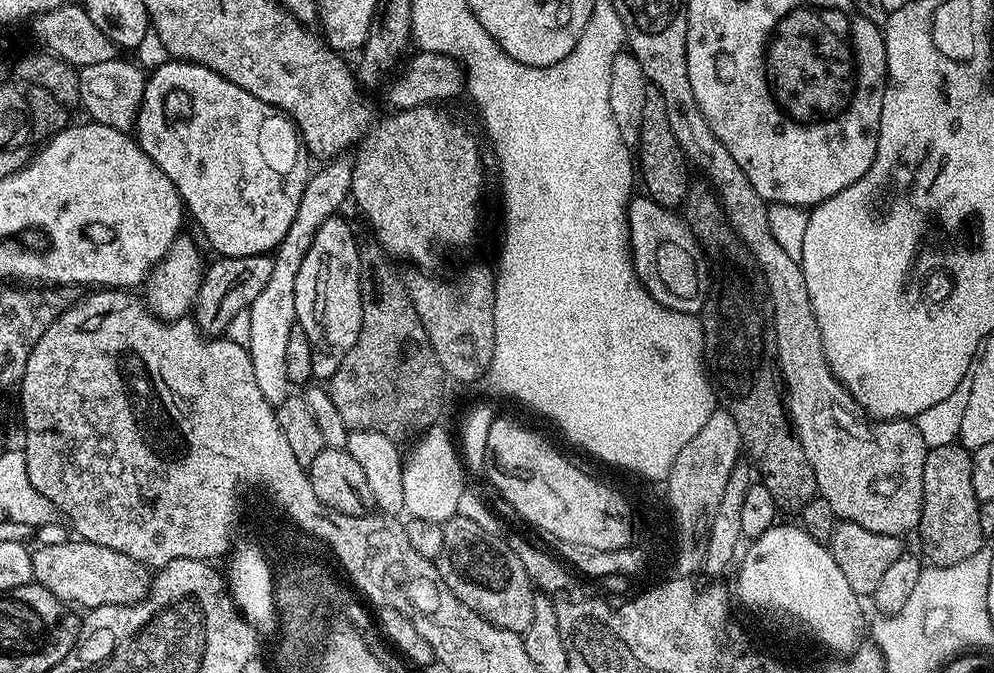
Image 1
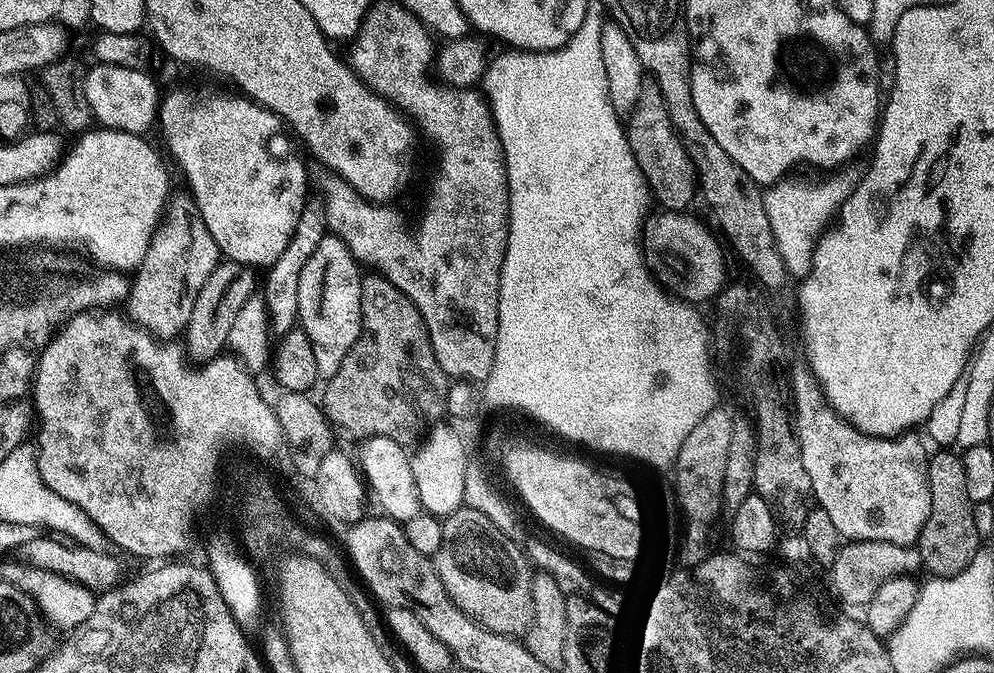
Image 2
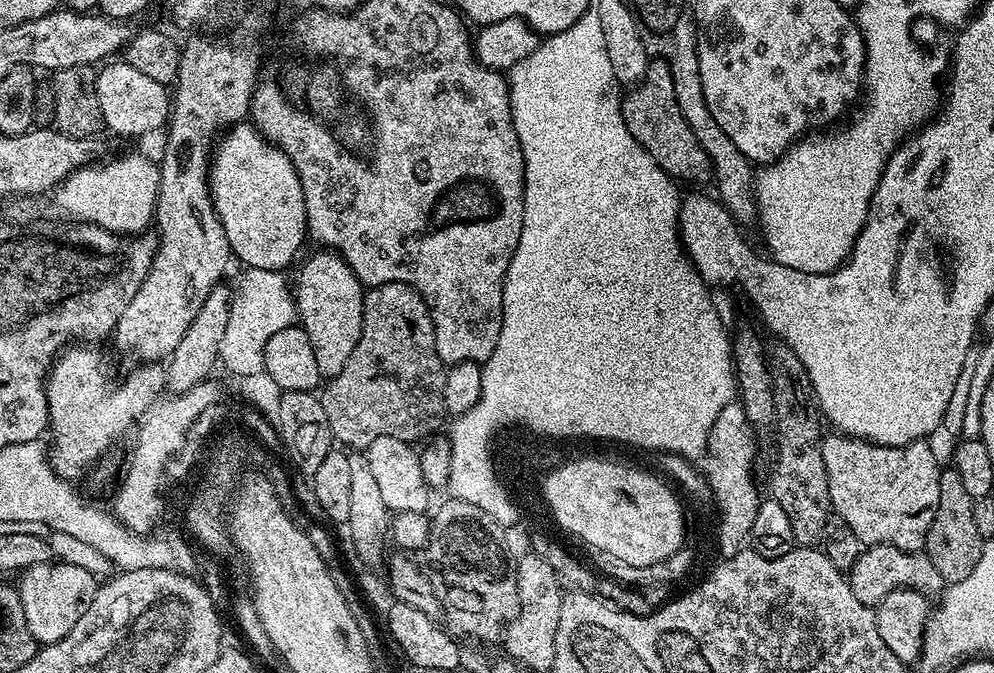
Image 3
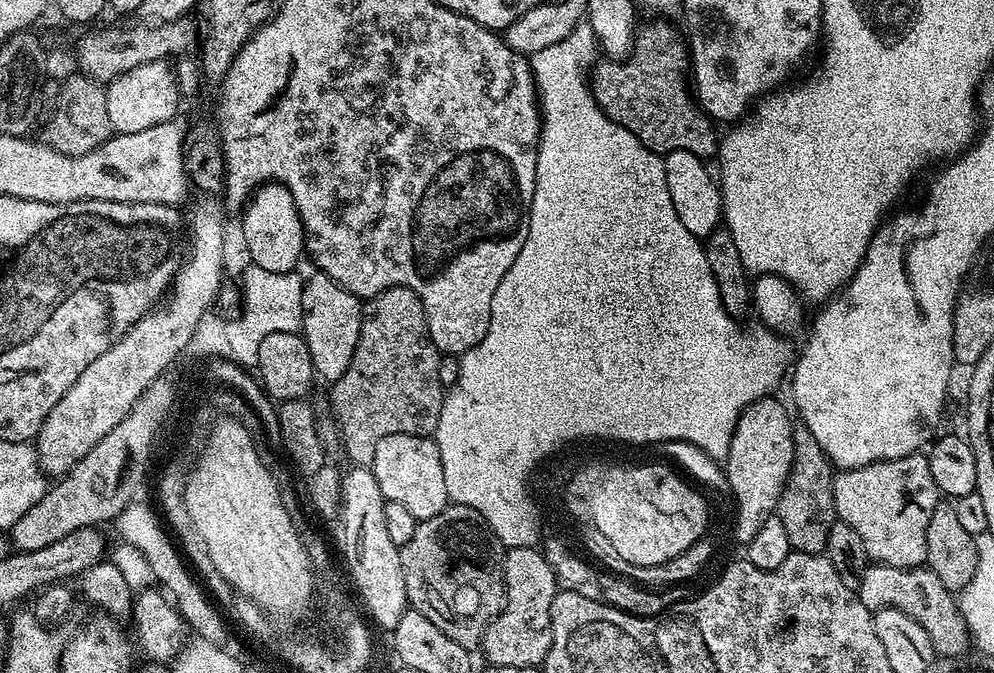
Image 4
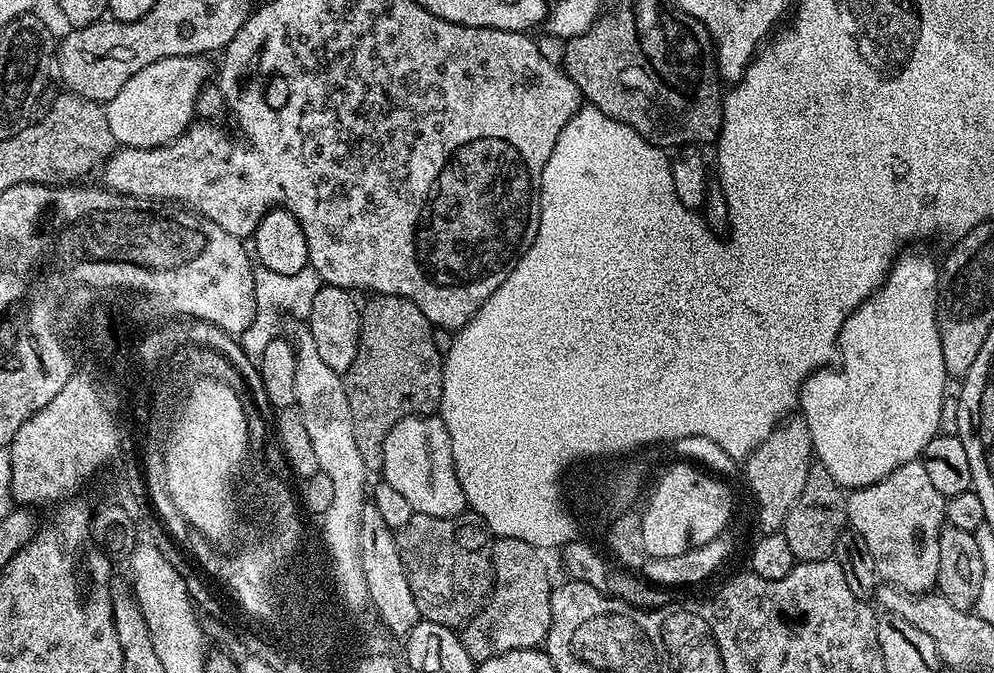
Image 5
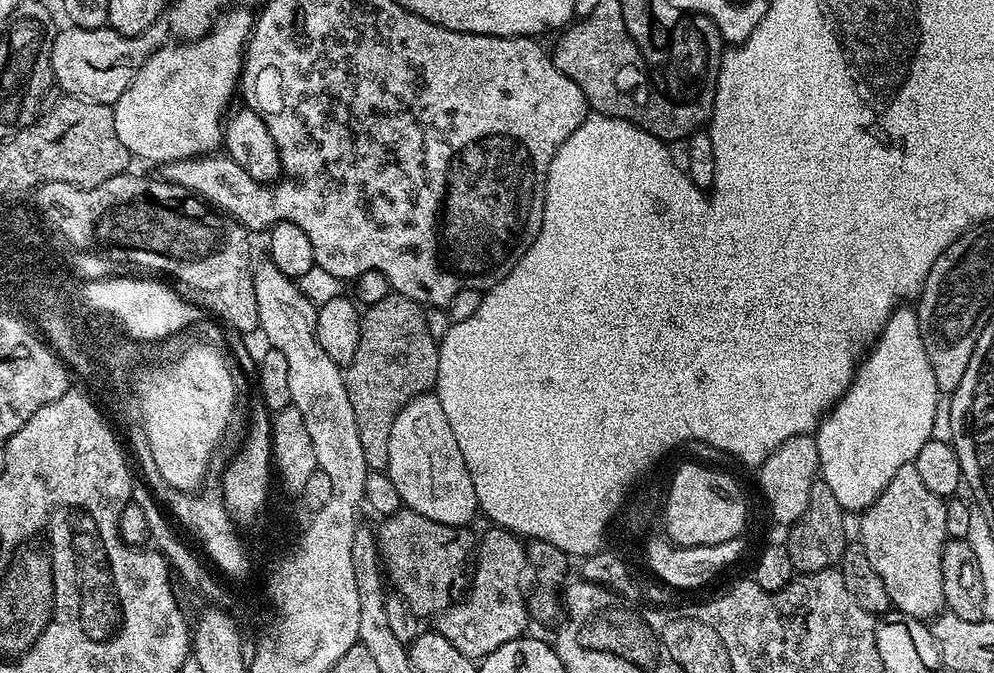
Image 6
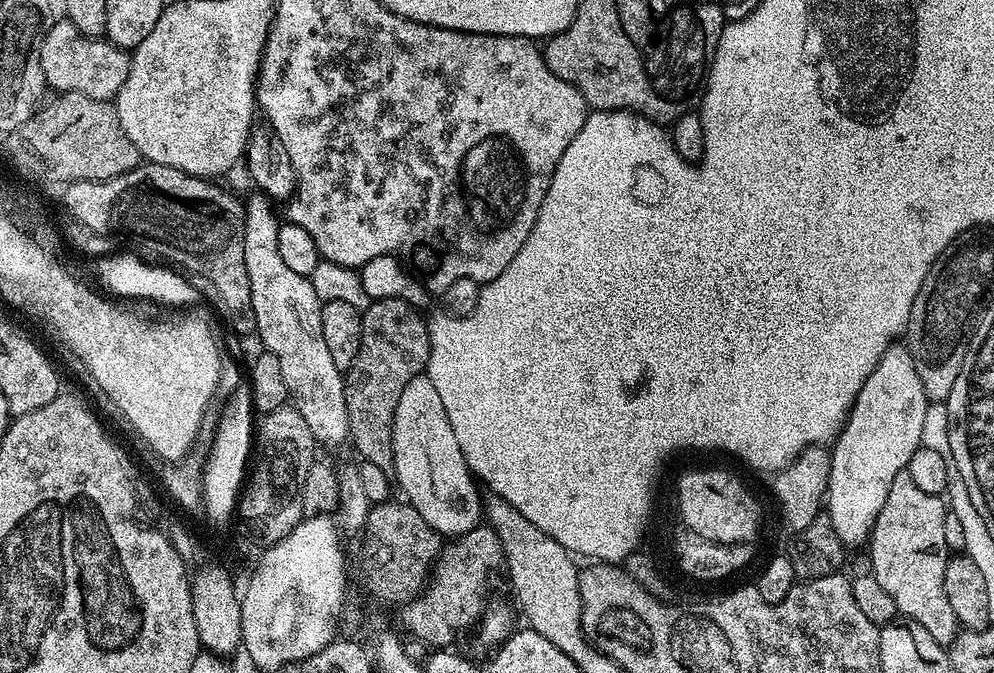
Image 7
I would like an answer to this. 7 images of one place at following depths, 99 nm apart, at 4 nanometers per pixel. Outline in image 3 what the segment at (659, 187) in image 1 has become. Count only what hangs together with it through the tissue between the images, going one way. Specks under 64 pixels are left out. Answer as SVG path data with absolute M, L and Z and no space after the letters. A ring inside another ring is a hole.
M662 58L653 59L643 81L637 83L629 92L632 93L625 95L620 105L626 130L630 130L632 137L646 149L650 158L654 158L656 165L669 176L681 181L684 179L692 184L704 184L708 180L709 183L713 179L712 160L706 150L702 150L698 138L694 138L678 106L668 63Z

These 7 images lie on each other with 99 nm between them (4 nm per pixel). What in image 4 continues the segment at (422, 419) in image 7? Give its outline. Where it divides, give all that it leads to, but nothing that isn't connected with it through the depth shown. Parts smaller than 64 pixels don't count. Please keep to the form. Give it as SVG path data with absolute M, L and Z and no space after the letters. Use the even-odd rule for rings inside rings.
M390 434L378 442L370 469L378 480L384 499L398 502L414 514L417 522L434 518L450 501L446 494L446 477L442 475L442 458L432 436L414 434Z

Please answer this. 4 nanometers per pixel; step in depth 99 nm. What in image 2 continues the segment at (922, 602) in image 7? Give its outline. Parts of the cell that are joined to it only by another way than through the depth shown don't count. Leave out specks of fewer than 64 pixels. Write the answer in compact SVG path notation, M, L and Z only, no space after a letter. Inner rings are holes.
M807 363L796 364L792 368L792 384L790 380L790 404L794 409L794 427L796 430L796 441L800 443L800 453L802 454L802 466L806 466L806 474L810 474L810 486L815 503L822 510L830 514L831 521L837 527L839 535L844 538L858 540L878 540L880 542L894 542L895 544L915 545L920 538L922 526L926 526L926 518L930 518L930 482L928 481L928 458L929 449L924 449L924 444L915 435L915 431L908 430L903 434L889 436L871 436L865 432L858 431L852 421L841 416L836 411L835 406L828 400L827 393L824 392L820 379L817 378L812 368Z

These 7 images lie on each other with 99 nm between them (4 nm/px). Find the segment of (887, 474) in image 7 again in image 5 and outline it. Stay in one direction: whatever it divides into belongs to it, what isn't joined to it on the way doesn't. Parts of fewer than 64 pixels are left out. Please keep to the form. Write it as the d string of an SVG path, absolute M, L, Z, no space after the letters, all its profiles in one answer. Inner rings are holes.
M901 255L893 263L891 270L888 272L888 277L877 288L873 296L862 306L858 306L858 310L854 310L854 314L850 314L850 318L846 318L838 341L840 368L825 366L820 371L812 373L805 380L803 386L800 387L798 408L799 411L804 411L802 419L812 439L812 451L815 459L818 461L819 467L825 468L830 478L840 485L841 489L865 488L882 478L886 478L886 474L898 470L898 466L917 459L923 453L925 446L941 431L940 419L944 416L944 380L946 381L948 375L942 362L942 342L936 325L936 283L939 280L940 274L937 261L932 261L928 256Z

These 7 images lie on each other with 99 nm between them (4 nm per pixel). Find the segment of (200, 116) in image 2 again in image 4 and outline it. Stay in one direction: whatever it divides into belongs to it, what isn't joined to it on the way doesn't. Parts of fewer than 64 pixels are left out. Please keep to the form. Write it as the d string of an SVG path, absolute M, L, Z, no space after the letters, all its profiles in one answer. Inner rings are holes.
M275 182L262 184L252 193L242 209L244 215L244 244L248 247L247 259L261 268L276 272L291 272L306 252L304 223L294 206L290 190Z

